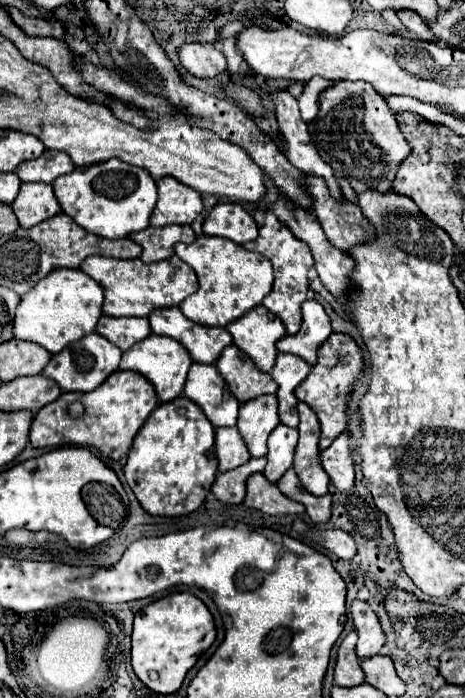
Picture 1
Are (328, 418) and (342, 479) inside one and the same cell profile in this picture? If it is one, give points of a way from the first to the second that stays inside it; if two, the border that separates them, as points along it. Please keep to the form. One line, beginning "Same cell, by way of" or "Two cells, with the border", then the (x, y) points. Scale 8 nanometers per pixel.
Two cells, with the border (320, 450), (328, 449), (329, 445), (341, 433), (346, 431)

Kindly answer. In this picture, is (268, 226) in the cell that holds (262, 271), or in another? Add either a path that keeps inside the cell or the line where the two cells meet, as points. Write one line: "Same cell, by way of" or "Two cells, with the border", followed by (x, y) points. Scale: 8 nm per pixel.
Two cells, with the border (247, 245), (248, 250), (265, 255), (272, 263), (274, 269), (274, 283), (271, 293), (263, 299), (262, 304)

